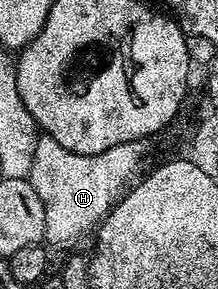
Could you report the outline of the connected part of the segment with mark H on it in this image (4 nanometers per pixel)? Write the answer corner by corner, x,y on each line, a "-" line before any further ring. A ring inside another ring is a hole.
42,135
38,147
34,147
29,181
38,192
38,199
42,199
42,211
46,211
44,241
49,246
66,245
90,229
95,230
129,188
133,178
141,172
144,147
144,141
131,141
110,147
98,155
78,155
66,151
66,147
59,145
54,138

